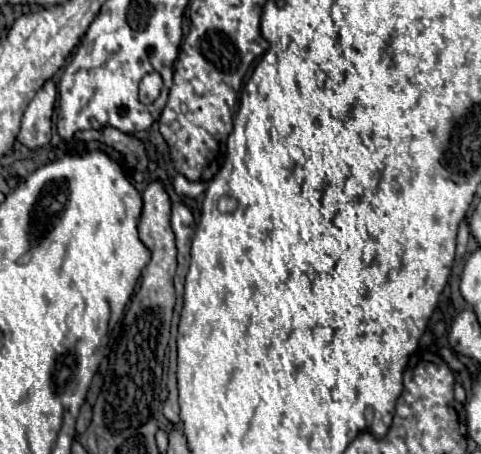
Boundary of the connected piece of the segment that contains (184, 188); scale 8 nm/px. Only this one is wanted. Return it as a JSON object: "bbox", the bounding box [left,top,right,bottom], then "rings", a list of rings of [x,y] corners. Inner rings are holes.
{"bbox":[174,174,206,198],"rings":[[[178,174],[178,176],[174,178],[174,188],[176,188],[176,192],[178,192],[178,194],[182,194],[182,196],[196,198],[198,194],[202,194],[202,192],[206,190],[206,182],[202,182],[202,180],[192,182],[192,180],[188,180],[186,176]]]}

